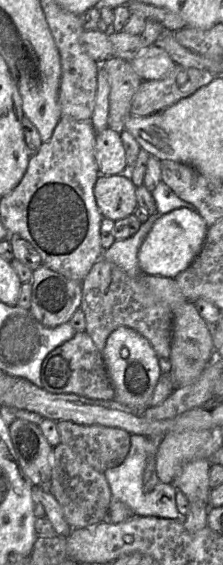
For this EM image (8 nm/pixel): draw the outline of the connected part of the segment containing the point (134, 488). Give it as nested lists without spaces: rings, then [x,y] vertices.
[[[131,434],[131,446],[122,464],[106,470],[103,474],[109,484],[112,499],[125,503],[136,515],[154,516],[167,519],[181,519],[176,504],[176,490],[174,484],[158,482],[154,489],[145,492],[143,488],[143,474],[150,454],[157,454],[155,443],[144,435]]]

